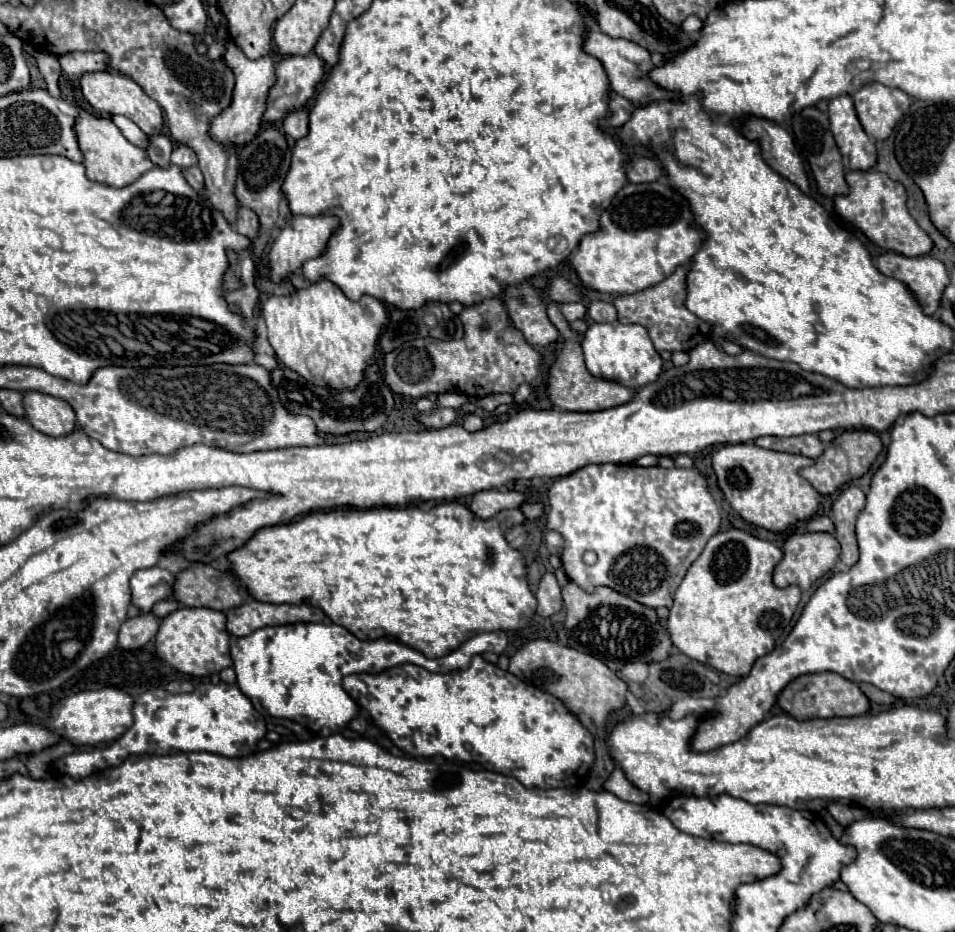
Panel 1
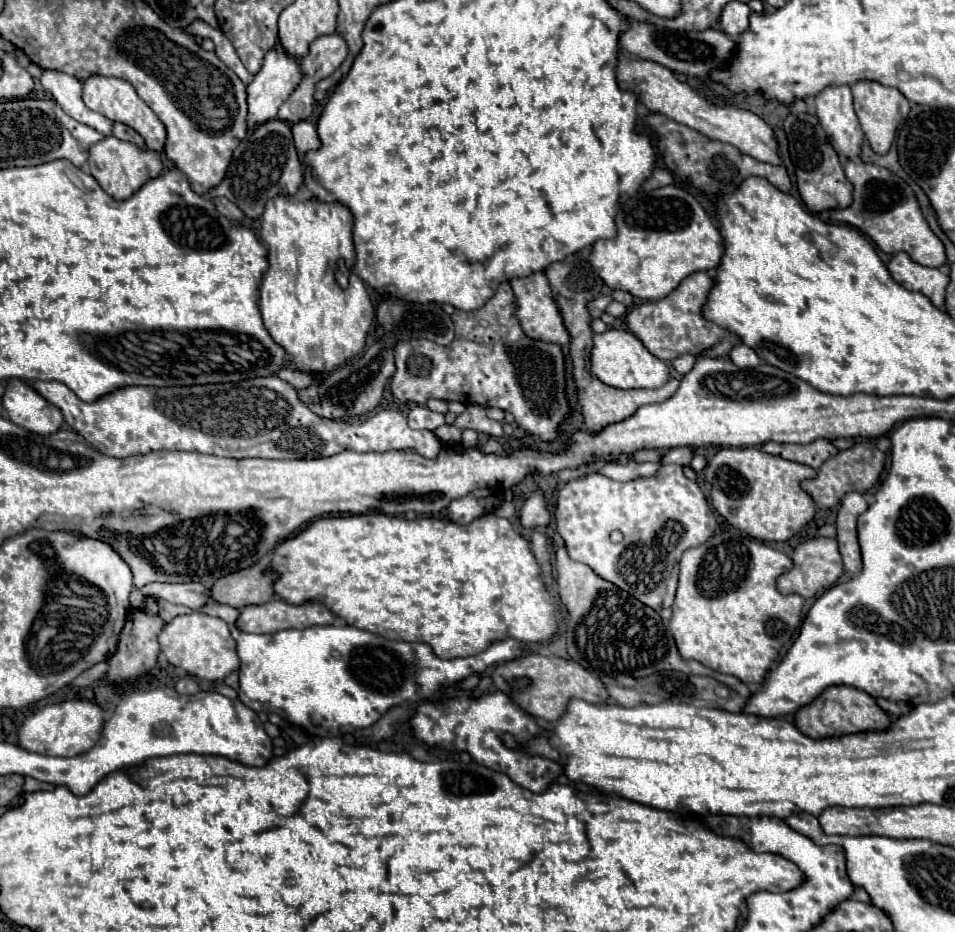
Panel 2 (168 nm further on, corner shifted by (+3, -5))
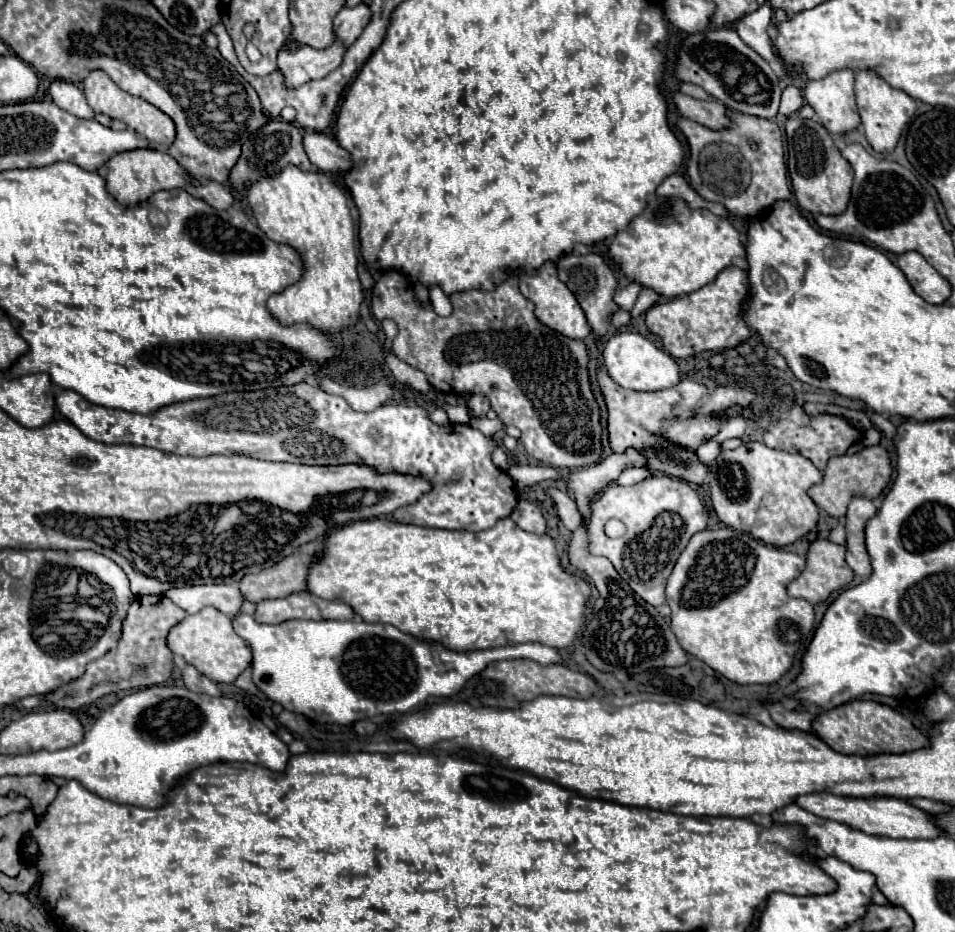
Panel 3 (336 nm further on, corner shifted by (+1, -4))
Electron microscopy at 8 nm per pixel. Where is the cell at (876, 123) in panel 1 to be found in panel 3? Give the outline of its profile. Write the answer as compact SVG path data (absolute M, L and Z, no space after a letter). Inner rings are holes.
M874 70L856 72L854 92L856 92L856 102L858 102L858 110L860 110L860 118L862 118L868 144L880 154L890 154L896 148L904 126L910 122L910 118L916 112L916 100L910 98L904 90L892 88Z

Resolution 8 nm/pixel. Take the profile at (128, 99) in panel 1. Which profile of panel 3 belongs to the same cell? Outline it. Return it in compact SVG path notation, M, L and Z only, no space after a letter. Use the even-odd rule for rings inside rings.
M102 70L90 72L88 78L82 82L82 90L84 90L86 100L88 100L88 104L94 112L100 112L100 114L106 114L114 120L124 122L128 128L136 130L138 134L142 134L144 138L156 142L162 148L168 148L176 140L176 126L174 126L174 120L168 114L164 114L162 110L158 110L150 102L146 102L142 98L136 98L136 96L124 92L122 88L118 88L106 72L102 72Z

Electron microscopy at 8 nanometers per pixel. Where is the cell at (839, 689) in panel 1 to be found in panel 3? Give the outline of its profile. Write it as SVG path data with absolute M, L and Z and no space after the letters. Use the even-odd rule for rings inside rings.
M854 700L850 704L838 706L834 710L822 712L814 720L814 732L818 738L822 738L832 750L848 756L876 756L876 754L904 754L914 752L920 748L930 746L930 740L926 734L922 734L910 718L906 718L902 712L872 702L872 700Z

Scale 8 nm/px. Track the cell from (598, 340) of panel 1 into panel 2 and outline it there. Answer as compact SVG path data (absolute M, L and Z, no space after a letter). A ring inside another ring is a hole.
M606 329L604 333L596 333L594 345L590 351L590 369L592 373L606 385L616 389L644 389L644 387L660 387L668 381L668 365L654 357L644 343L624 329Z

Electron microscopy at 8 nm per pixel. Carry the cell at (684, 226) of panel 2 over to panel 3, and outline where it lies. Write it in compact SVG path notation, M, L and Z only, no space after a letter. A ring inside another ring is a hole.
M652 194L648 198L646 210L636 216L630 226L622 232L616 234L612 246L610 246L610 258L620 264L620 270L626 278L642 284L644 288L652 288L662 296L674 298L682 294L690 294L710 282L716 280L716 276L732 264L732 258L744 258L746 256L746 246L740 238L740 232L730 224L728 218L716 216L710 210L690 210L684 200L668 200Z

